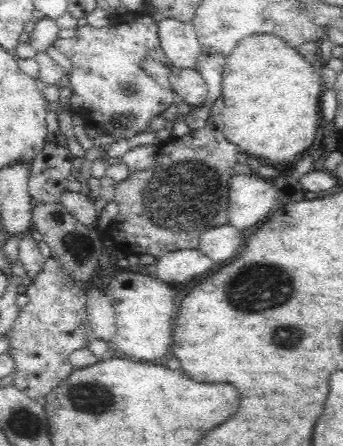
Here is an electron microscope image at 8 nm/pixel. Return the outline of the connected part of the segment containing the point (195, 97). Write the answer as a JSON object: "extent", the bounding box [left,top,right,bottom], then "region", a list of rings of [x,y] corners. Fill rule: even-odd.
{"extent":[170,66,208,107],"region":[[[170,66],[170,87],[180,101],[200,107],[205,104],[208,89],[203,76],[194,69],[179,69]]]}

